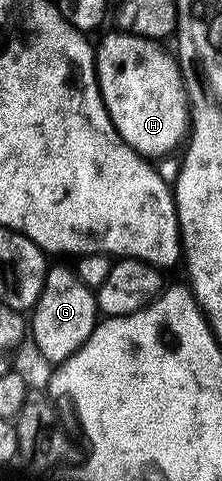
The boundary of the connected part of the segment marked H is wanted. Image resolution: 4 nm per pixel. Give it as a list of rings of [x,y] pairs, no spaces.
[[[132,31],[109,33],[95,45],[97,63],[97,86],[101,89],[101,98],[109,112],[113,126],[119,135],[135,152],[146,158],[154,159],[160,153],[169,152],[181,139],[186,138],[191,125],[189,98],[185,95],[185,84],[181,78],[181,66],[172,52],[164,48],[162,42],[152,41],[150,37],[141,37]]]

